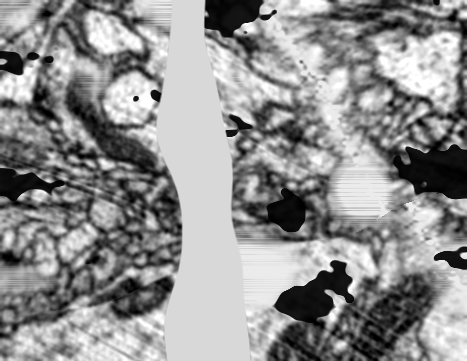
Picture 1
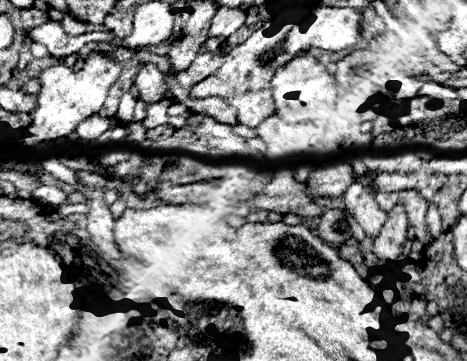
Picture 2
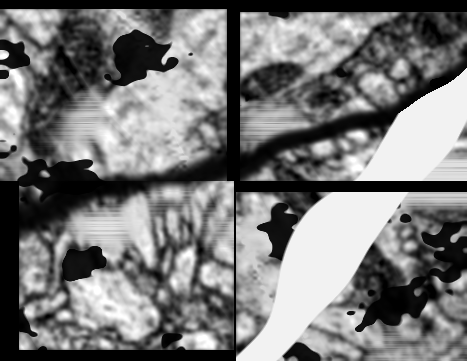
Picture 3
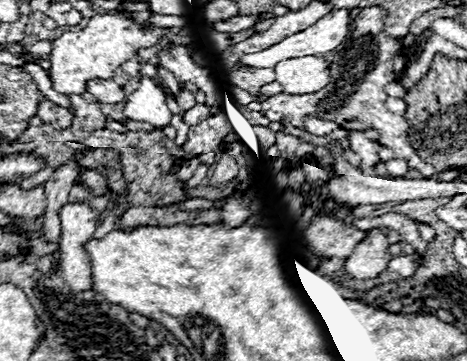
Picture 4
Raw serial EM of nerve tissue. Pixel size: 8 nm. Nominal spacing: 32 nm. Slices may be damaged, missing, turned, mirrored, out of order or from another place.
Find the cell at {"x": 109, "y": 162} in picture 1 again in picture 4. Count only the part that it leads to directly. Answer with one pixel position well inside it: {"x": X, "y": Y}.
{"x": 320, "y": 127}

